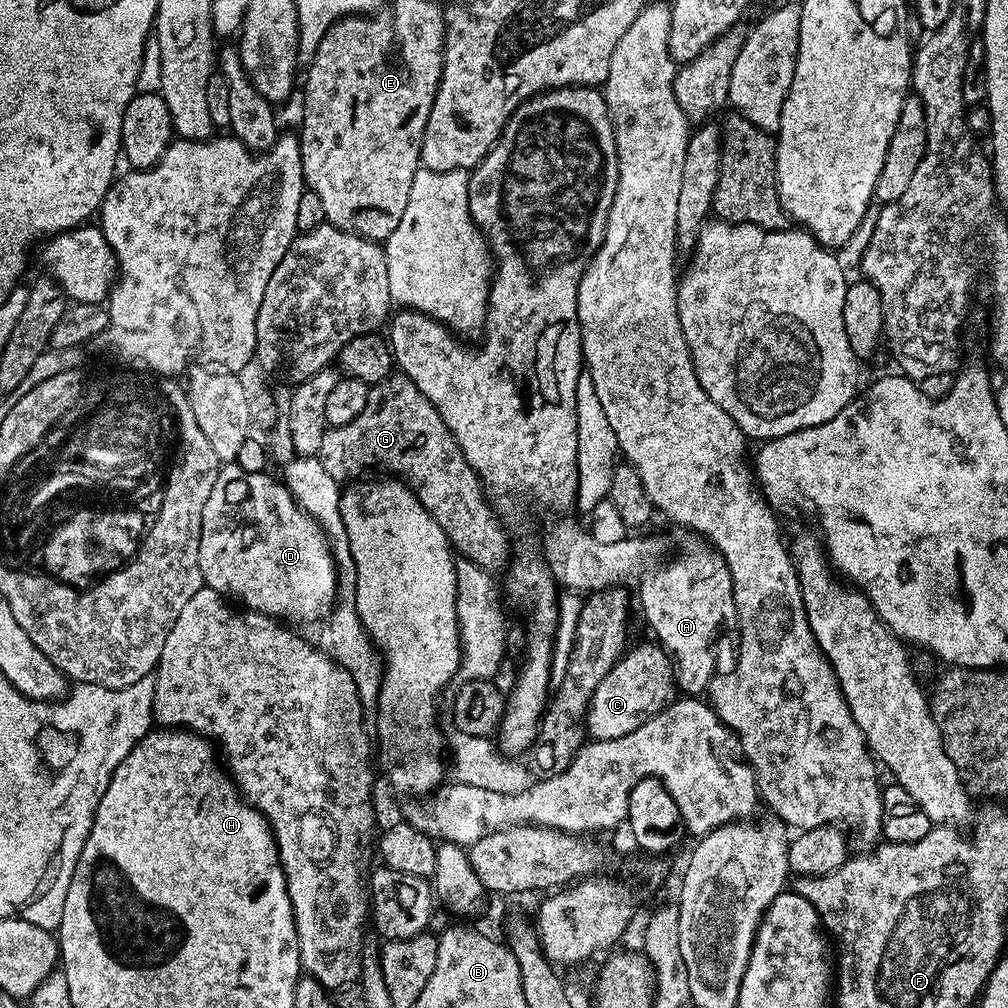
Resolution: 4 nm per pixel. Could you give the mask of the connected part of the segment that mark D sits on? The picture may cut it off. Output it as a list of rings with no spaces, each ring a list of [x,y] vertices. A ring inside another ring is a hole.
[[[267,471],[246,473],[244,496],[236,492],[236,484],[240,484],[240,480],[224,480],[221,472],[218,478],[214,478],[210,498],[206,498],[206,506],[202,506],[202,534],[198,546],[202,578],[207,587],[243,606],[247,611],[315,625],[321,618],[327,617],[338,599],[336,560],[318,521],[296,505],[292,493],[277,477],[276,481],[268,475]]]

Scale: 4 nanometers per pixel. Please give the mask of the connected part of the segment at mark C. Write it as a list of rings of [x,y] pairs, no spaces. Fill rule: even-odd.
[[[655,642],[640,644],[625,651],[610,674],[598,682],[598,690],[588,703],[586,732],[593,741],[622,738],[630,730],[638,730],[654,714],[667,708],[677,695],[676,674],[672,671],[672,658]]]

